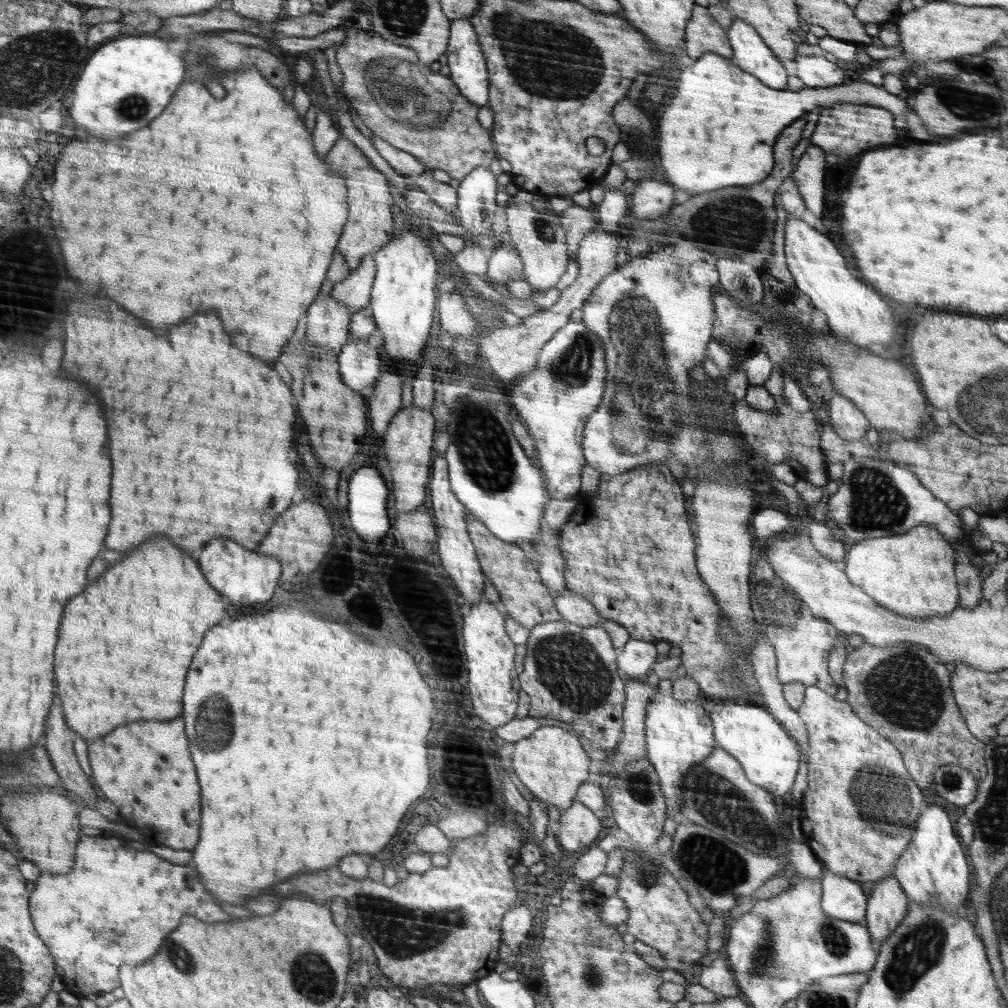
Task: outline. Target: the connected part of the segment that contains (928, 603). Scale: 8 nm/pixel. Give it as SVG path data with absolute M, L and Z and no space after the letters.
M921 524L898 536L862 540L848 546L841 567L850 583L862 587L880 606L911 619L925 619L950 614L959 604L958 583L955 574L957 552L932 526Z

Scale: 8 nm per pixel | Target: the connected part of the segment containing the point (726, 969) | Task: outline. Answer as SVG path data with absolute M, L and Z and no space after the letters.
M719 957L712 961L709 966L703 968L700 974L699 983L708 990L721 995L722 997L738 997L738 982L734 980L730 966Z

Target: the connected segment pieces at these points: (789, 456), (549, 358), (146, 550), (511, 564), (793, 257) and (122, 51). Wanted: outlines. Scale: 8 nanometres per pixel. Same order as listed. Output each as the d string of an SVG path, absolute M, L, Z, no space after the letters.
M774 368L764 384L774 399L775 411L759 411L750 408L745 399L736 399L733 400L732 416L738 422L738 431L742 434L743 440L748 441L764 460L770 464L780 464L780 462L790 464L798 479L822 487L830 478L827 475L827 458L820 448L821 435L818 432L818 423L811 410L800 412L788 404L783 395L785 385L783 372L782 368Z
M569 320L568 324L564 326L559 332L554 333L554 336L540 349L538 353L538 366L533 371L528 372L524 378L520 378L516 382L516 386L512 388L512 404L514 408L520 412L522 420L526 422L526 426L530 426L530 434L534 434L534 438L538 438L536 442L537 462L540 462L540 467L544 477L547 481L547 489L549 493L549 500L574 499L580 490L580 472L584 466L584 450L582 448L582 434L585 433L585 424L589 420L589 416L596 410L600 404L601 396L604 392L606 380L606 357L602 354L602 343L594 332L588 330L586 325L582 322L573 322Z
M152 538L150 542L142 544L138 550L134 550L128 558L124 558L120 564L112 566L106 574L102 574L98 578L98 582L94 582L92 586L88 586L82 594L78 594L76 598L72 598L68 602L68 606L64 608L64 616L60 622L60 638L58 638L58 650L54 652L54 676L56 676L56 660L58 660L58 698L62 702L62 712L64 718L68 722L73 732L87 742L103 738L110 734L116 726L124 726L130 724L134 720L172 720L178 717L183 710L182 688L186 682L186 674L192 662L192 656L196 654L204 634L209 632L210 628L216 626L224 616L224 600L220 591L207 580L207 576L202 576L198 570L198 564L182 550L178 550L170 540L166 538Z
M470 516L468 520L468 531L476 546L477 558L481 559L481 570L498 591L501 604L510 614L510 617L516 619L529 630L543 622L554 622L562 619L562 615L556 607L553 593L544 584L541 574L530 563L518 545L499 539L485 523L480 522L474 516Z
M796 217L786 219L784 234L786 266L794 278L794 284L826 316L830 336L836 341L852 343L858 348L866 348L872 342L890 342L894 338L896 326L888 304L876 290L850 274L846 260L840 256L838 248L827 236L822 236L808 223Z
M124 36L103 42L90 55L78 84L70 114L78 126L96 138L116 140L148 126L170 102L184 78L182 54L168 52L168 40L158 36Z

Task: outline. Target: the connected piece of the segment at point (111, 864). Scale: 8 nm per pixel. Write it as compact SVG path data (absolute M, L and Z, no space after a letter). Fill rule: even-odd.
M86 836L78 842L73 869L66 874L42 872L35 883L30 901L34 926L49 946L54 962L64 970L62 976L67 989L79 998L89 994L112 992L118 988L118 968L129 964L140 966L149 961L161 948L164 938L181 925L181 919L194 914L202 922L234 920L224 912L199 880L192 864L177 865L156 856L149 850L139 852L128 842L117 837ZM69 984L74 984L74 990Z

